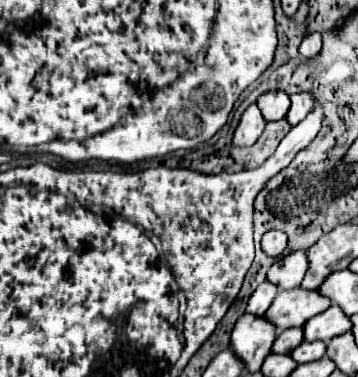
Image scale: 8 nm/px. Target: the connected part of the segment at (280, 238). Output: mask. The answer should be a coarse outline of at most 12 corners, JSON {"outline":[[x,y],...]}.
{"outline":[[269,230],[261,238],[263,252],[279,258],[287,248],[287,234]]}

